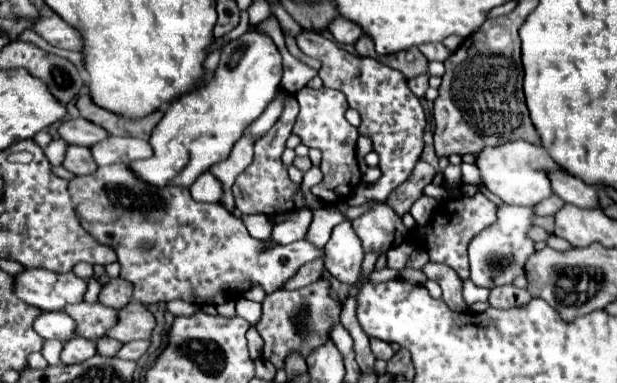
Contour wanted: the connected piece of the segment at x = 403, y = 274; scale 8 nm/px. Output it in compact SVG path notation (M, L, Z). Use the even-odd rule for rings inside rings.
M404 268L399 273L399 278L410 282L411 284L424 284L427 281L427 277L422 271L411 269L411 268Z

